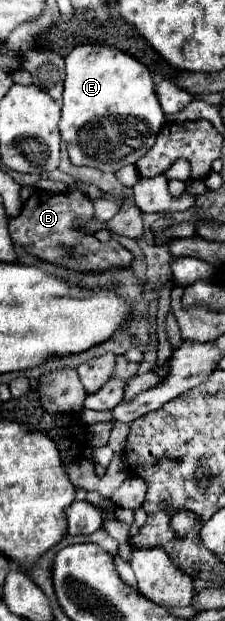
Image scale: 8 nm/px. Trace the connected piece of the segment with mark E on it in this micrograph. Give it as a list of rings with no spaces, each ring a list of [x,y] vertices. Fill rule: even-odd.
[[[96,43],[78,45],[68,53],[60,133],[62,141],[66,141],[68,145],[68,155],[74,165],[96,167],[102,171],[118,171],[124,165],[136,163],[154,145],[156,133],[160,131],[164,121],[166,117],[154,93],[154,81],[146,65],[116,47]]]

